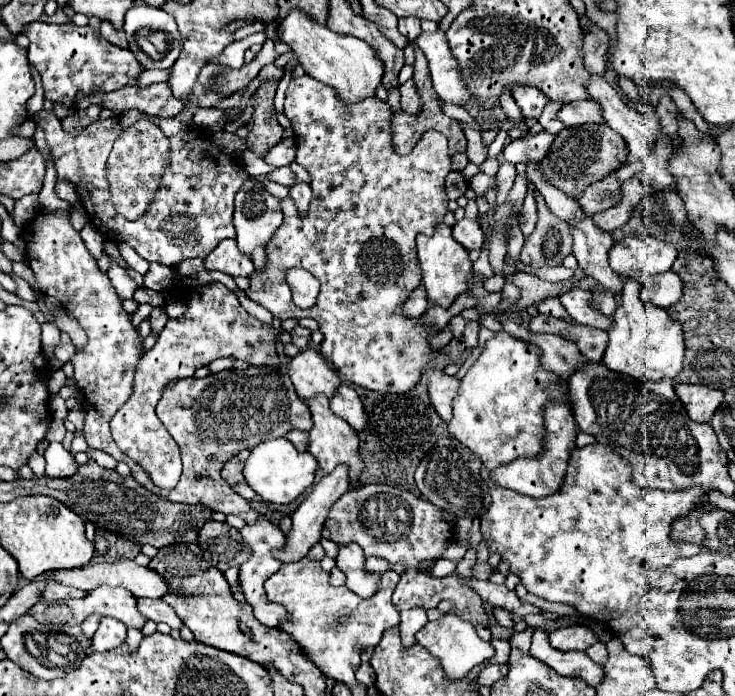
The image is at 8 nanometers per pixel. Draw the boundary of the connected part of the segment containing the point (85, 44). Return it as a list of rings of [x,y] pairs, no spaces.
[[[35,21],[27,25],[23,33],[31,41],[29,63],[41,75],[45,99],[61,103],[65,107],[73,105],[73,97],[79,89],[85,95],[91,95],[93,91],[115,91],[119,87],[125,87],[129,79],[139,77],[139,73],[143,71],[129,49],[121,49],[105,41],[101,35],[95,35],[89,25],[49,25]]]

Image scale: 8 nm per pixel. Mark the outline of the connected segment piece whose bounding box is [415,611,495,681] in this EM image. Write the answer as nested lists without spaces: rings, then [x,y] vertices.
[[[453,611],[441,615],[437,621],[429,621],[417,635],[417,643],[423,645],[431,655],[435,655],[441,661],[441,667],[449,679],[461,679],[465,677],[475,665],[483,663],[485,659],[491,659],[495,655],[495,649],[491,647],[489,641],[483,641],[475,627],[467,623],[461,615],[455,615]]]

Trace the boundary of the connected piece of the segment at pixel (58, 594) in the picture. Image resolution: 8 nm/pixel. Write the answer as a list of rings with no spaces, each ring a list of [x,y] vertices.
[[[45,579],[45,589],[41,593],[41,601],[47,601],[47,603],[55,603],[55,601],[65,601],[69,597],[85,597],[87,593],[81,591],[81,589],[75,589],[75,587],[67,587],[55,579]]]

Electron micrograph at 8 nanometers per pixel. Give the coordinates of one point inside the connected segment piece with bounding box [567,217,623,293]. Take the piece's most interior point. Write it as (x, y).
(591, 244)

